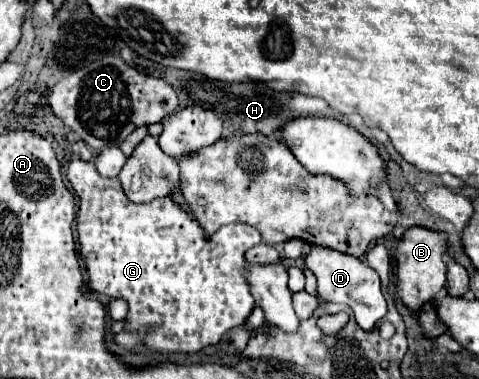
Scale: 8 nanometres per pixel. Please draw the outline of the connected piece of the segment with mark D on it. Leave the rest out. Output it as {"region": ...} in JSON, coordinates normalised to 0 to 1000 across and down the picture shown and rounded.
{"region":[[[651,646],[643,673],[635,678],[635,699],[660,726],[668,784],[676,784],[689,799],[731,805],[739,815],[739,831],[752,863],[777,868],[806,831],[806,789],[793,763],[793,731],[789,720],[781,720],[781,710],[772,710],[747,678],[731,678],[727,668],[718,673],[701,657]]]}

